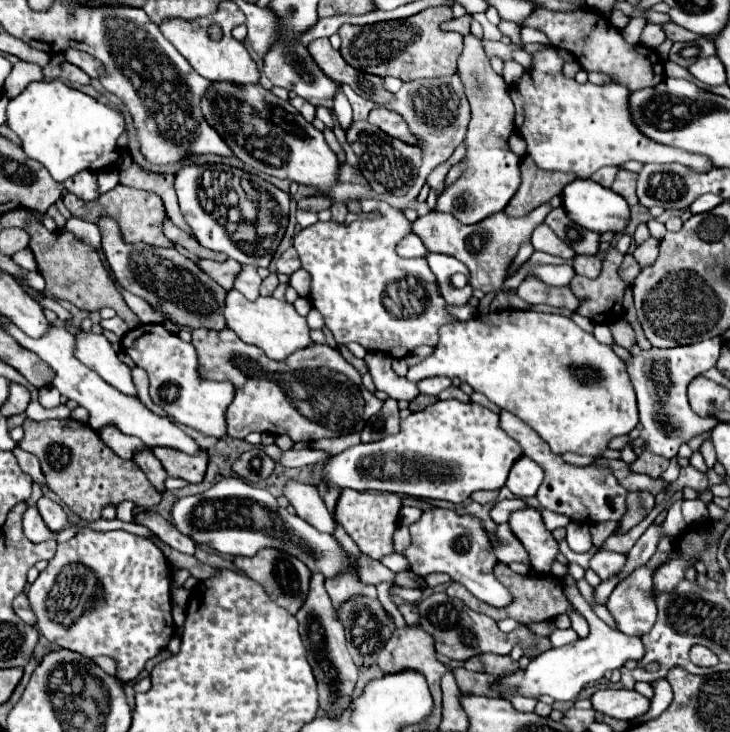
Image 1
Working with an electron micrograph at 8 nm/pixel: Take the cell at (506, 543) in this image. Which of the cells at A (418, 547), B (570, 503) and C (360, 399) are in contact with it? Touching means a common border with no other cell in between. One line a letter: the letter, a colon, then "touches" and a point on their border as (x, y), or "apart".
A: touches (495, 554)
B: apart
C: apart

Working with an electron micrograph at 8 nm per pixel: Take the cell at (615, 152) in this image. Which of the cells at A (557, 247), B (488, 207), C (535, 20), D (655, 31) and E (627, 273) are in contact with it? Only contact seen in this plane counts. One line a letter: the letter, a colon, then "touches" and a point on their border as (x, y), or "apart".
A: apart
B: touches (514, 107)
C: touches (620, 85)
D: apart
E: apart

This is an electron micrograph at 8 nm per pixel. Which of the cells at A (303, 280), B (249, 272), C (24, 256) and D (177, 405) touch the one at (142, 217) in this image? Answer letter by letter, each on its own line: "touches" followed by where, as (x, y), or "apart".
A: apart
B: apart
C: apart
D: apart

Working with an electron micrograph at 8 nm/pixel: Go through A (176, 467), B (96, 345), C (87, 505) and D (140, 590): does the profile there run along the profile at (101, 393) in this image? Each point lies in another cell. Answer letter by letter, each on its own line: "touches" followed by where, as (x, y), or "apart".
A: touches (178, 450)
B: touches (97, 373)
C: touches (91, 427)
D: apart

